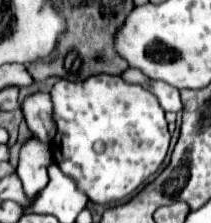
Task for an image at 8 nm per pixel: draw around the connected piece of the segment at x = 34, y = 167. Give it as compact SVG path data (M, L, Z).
M35 136L27 138L19 152L17 174L23 182L23 190L27 196L35 196L47 184L47 164L51 164L49 144L37 140Z

